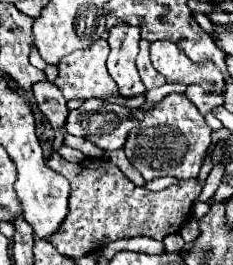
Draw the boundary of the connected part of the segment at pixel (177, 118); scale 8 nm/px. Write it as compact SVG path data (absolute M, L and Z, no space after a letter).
M172 92L144 112L144 120L128 134L124 152L144 180L160 176L174 176L180 180L198 178L202 160L210 146L210 132L212 130L198 108L184 94Z

